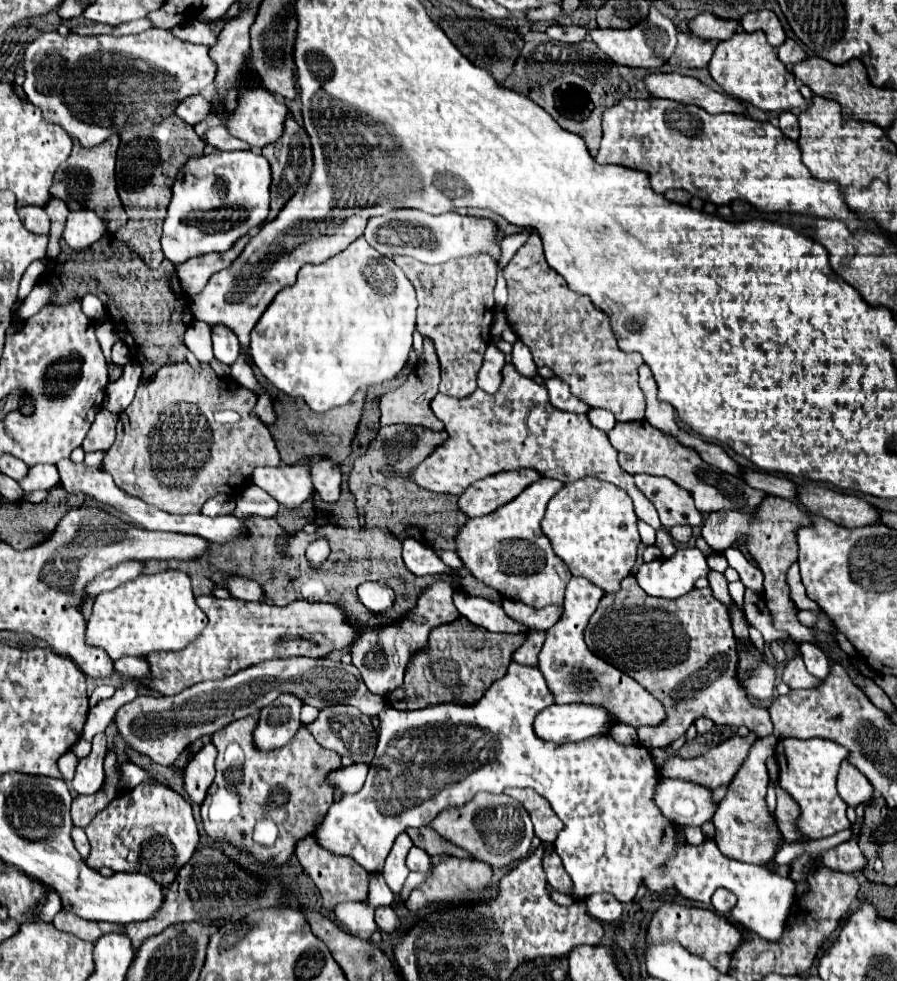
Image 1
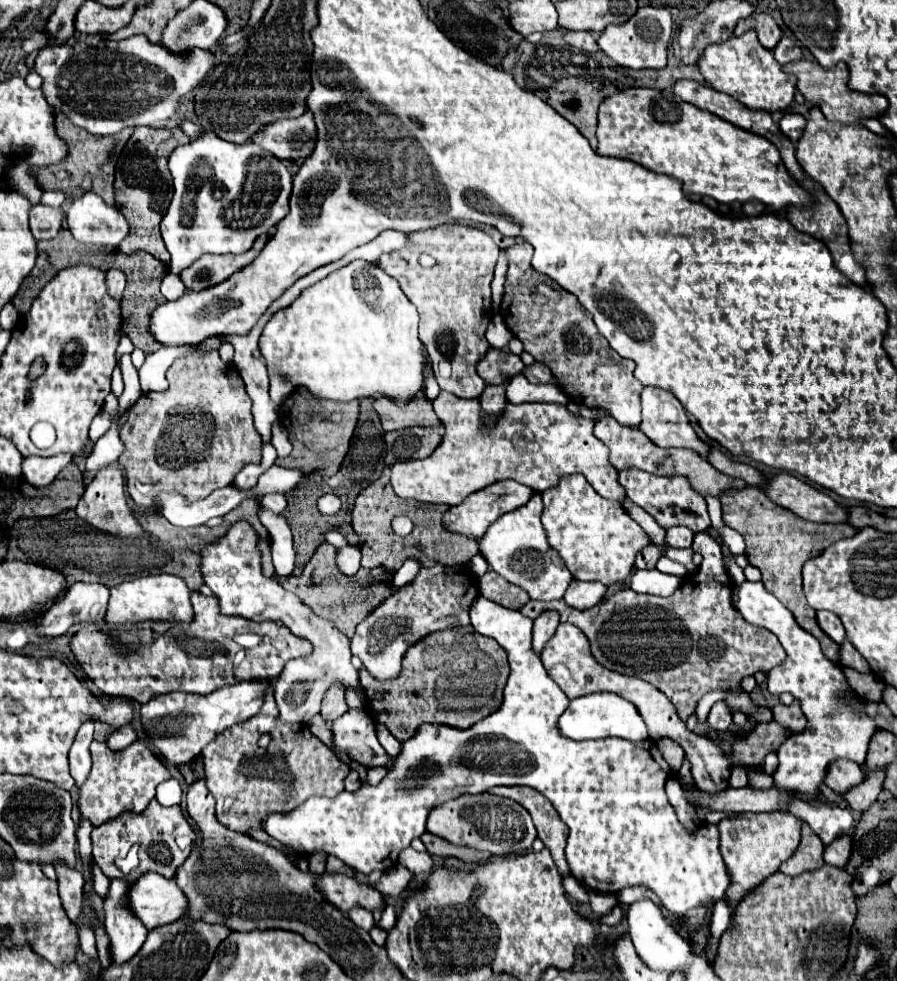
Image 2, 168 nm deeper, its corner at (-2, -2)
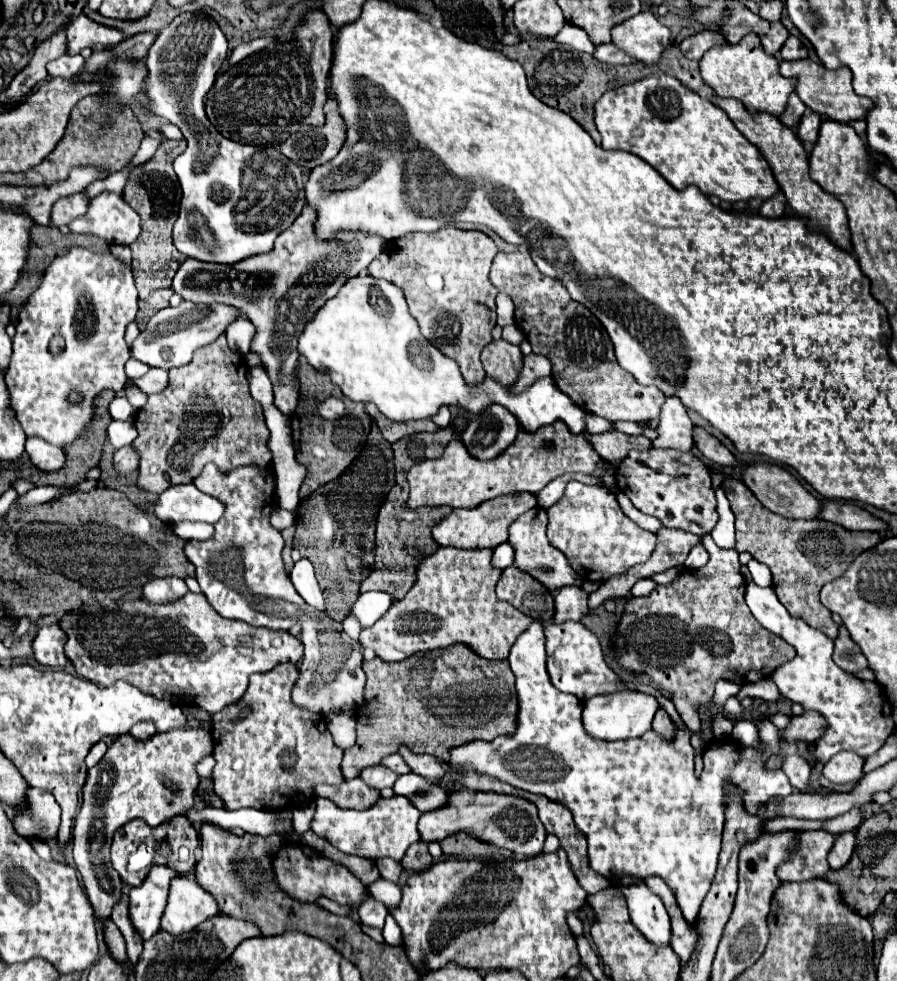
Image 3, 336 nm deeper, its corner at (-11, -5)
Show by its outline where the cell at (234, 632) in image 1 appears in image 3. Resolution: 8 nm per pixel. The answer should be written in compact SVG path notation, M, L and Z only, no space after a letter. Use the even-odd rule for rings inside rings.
M186 592L180 600L168 604L148 604L144 598L126 600L114 612L106 612L100 606L88 606L80 612L66 612L58 624L68 636L64 648L78 676L96 686L112 686L116 680L126 680L148 696L170 700L178 706L200 706L210 714L240 700L248 688L250 674L270 672L278 664L296 664L302 658L302 642L290 632L254 628L240 620L226 620L212 610L202 594L194 592Z

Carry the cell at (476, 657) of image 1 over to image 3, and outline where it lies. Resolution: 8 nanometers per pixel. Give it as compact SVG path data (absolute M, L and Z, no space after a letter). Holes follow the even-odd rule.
M452 644L442 650L432 652L420 652L416 656L410 656L408 660L388 664L382 662L378 656L370 662L364 662L366 672L366 694L364 704L356 710L356 744L348 750L344 750L342 760L342 776L346 780L360 776L362 768L380 764L384 756L396 754L396 750L404 744L414 754L432 754L440 762L448 764L448 748L468 744L472 740L494 740L496 736L512 736L516 728L516 712L518 712L518 698L514 690L514 674L510 670L510 664L504 662L492 662L478 658L468 646L464 644Z

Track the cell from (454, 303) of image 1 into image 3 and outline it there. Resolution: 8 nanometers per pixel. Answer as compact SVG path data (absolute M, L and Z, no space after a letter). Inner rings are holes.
M442 226L436 232L412 232L412 234L406 234L406 236L400 236L396 240L388 242L384 252L376 260L372 260L372 264L368 266L368 276L374 276L378 280L388 280L404 292L410 316L416 318L422 336L430 344L434 344L442 354L450 356L452 360L456 360L460 364L462 376L468 384L476 384L476 380L480 382L486 376L482 362L480 362L480 352L486 344L492 342L490 330L496 326L494 298L496 298L498 290L488 280L488 272L490 272L496 252L498 252L496 244L482 232ZM432 272L440 272L444 278L444 286L438 292L434 292L426 286L426 274L432 274Z

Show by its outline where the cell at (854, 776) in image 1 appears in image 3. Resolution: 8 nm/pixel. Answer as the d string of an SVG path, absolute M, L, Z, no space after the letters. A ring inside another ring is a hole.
M838 752L836 756L832 756L832 760L828 760L828 764L824 764L822 774L836 784L858 782L860 776L864 776L862 766L864 766L862 756L856 756L854 752Z

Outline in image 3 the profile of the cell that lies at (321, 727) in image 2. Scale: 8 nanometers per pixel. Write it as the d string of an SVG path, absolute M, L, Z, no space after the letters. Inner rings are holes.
M378 764L378 766L366 768L366 770L360 774L360 778L362 778L364 782L368 782L370 786L382 790L382 788L392 788L398 776L396 776L392 770L386 770L384 766Z

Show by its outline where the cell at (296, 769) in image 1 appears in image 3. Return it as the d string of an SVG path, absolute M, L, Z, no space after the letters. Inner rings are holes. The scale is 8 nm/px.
M280 664L272 672L266 674L252 674L250 686L246 694L228 708L216 712L212 716L212 738L214 738L214 792L224 800L226 810L238 810L238 808L256 808L256 810L282 810L290 808L296 790L288 784L340 784L342 772L342 750L332 742L330 732L326 730L326 722L322 714L308 712L306 708L300 708L292 702L290 692L296 684L298 668L294 664ZM236 706L250 706L250 714L244 718L238 718Z

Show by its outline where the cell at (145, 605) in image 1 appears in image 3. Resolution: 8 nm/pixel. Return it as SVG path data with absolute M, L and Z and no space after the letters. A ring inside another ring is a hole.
M168 576L168 578L154 578L150 580L144 590L142 596L150 602L156 604L164 604L164 602L174 602L178 598L182 598L188 592L188 586L184 580L176 578L176 576Z

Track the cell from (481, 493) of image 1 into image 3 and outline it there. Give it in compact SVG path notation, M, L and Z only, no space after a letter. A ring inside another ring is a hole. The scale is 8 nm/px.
M514 494L514 496L498 496L470 510L452 510L436 528L432 528L432 538L440 546L454 546L462 550L474 548L496 548L498 544L508 540L508 526L522 516L526 510L536 508L536 496L532 494Z

